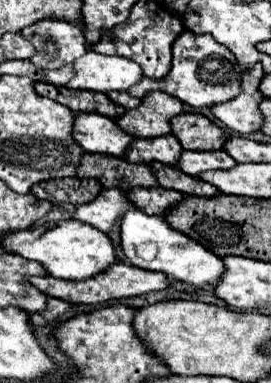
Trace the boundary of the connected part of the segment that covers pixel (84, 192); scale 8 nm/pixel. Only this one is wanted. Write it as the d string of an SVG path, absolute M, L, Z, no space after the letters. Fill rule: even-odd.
M66 177L66 179L50 179L34 185L30 189L32 195L38 199L46 199L52 203L72 203L82 205L90 203L100 193L98 181L80 179L80 177Z

